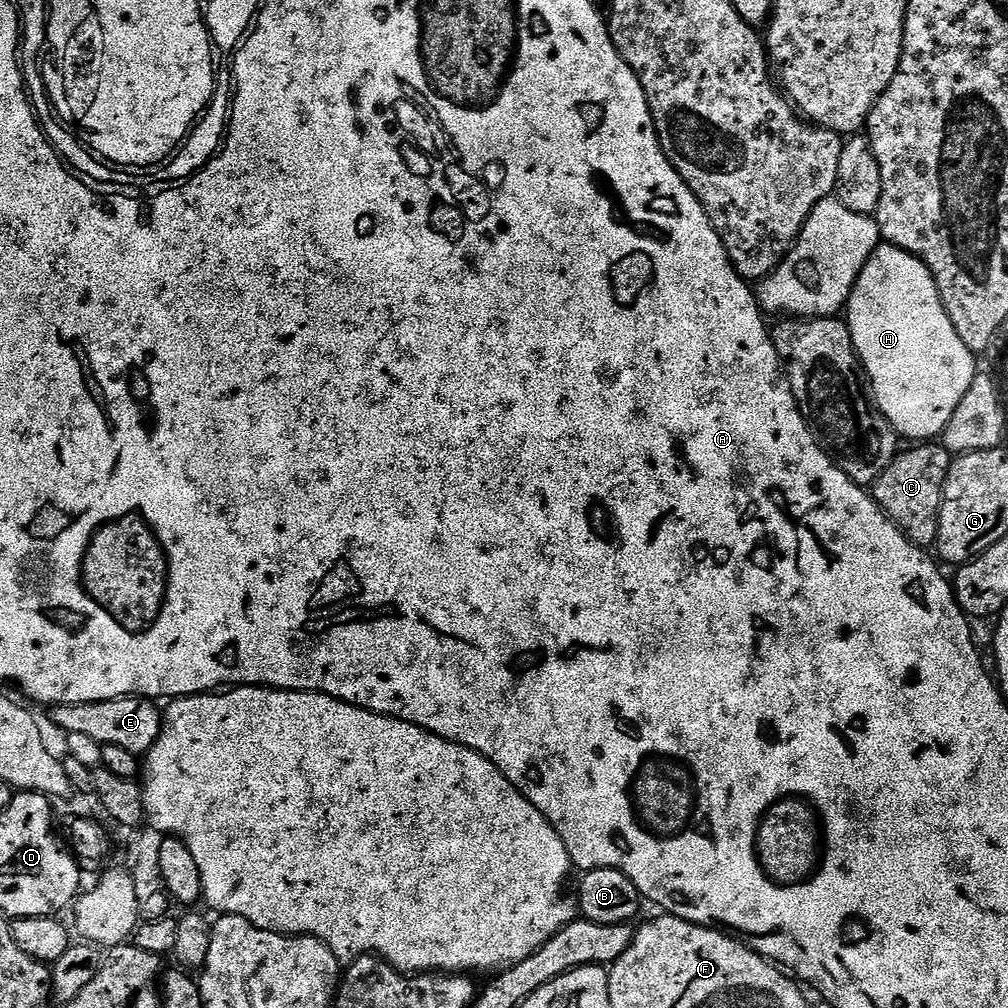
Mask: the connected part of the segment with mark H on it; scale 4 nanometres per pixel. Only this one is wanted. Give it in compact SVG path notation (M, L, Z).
M881 242L876 245L875 250L872 252L872 257L868 259L866 266L860 271L860 277L857 278L846 305L847 312L846 323L856 347L856 355L860 357L863 371L870 381L870 392L874 397L875 407L892 423L892 428L896 431L896 435L905 441L912 440L908 442L932 442L937 438L943 437L946 426L954 414L954 410L958 410L958 402L962 402L962 398L966 398L966 390L970 390L970 382L974 382L974 378L978 374L978 368L976 368L978 356L977 353L966 346L966 342L962 342L962 338L958 334L954 322L948 316L948 311L944 308L940 291L932 277L932 271L924 265L924 261L910 255L906 250Z

